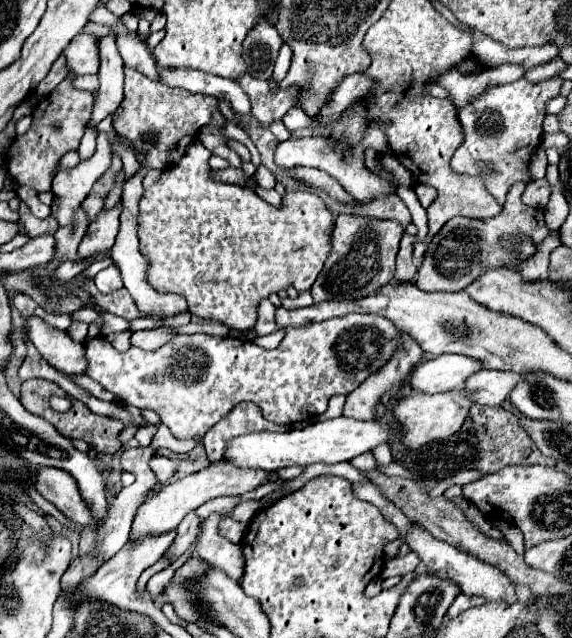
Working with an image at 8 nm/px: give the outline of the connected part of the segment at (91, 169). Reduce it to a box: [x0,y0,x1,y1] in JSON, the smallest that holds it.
[52,132,111,226]

